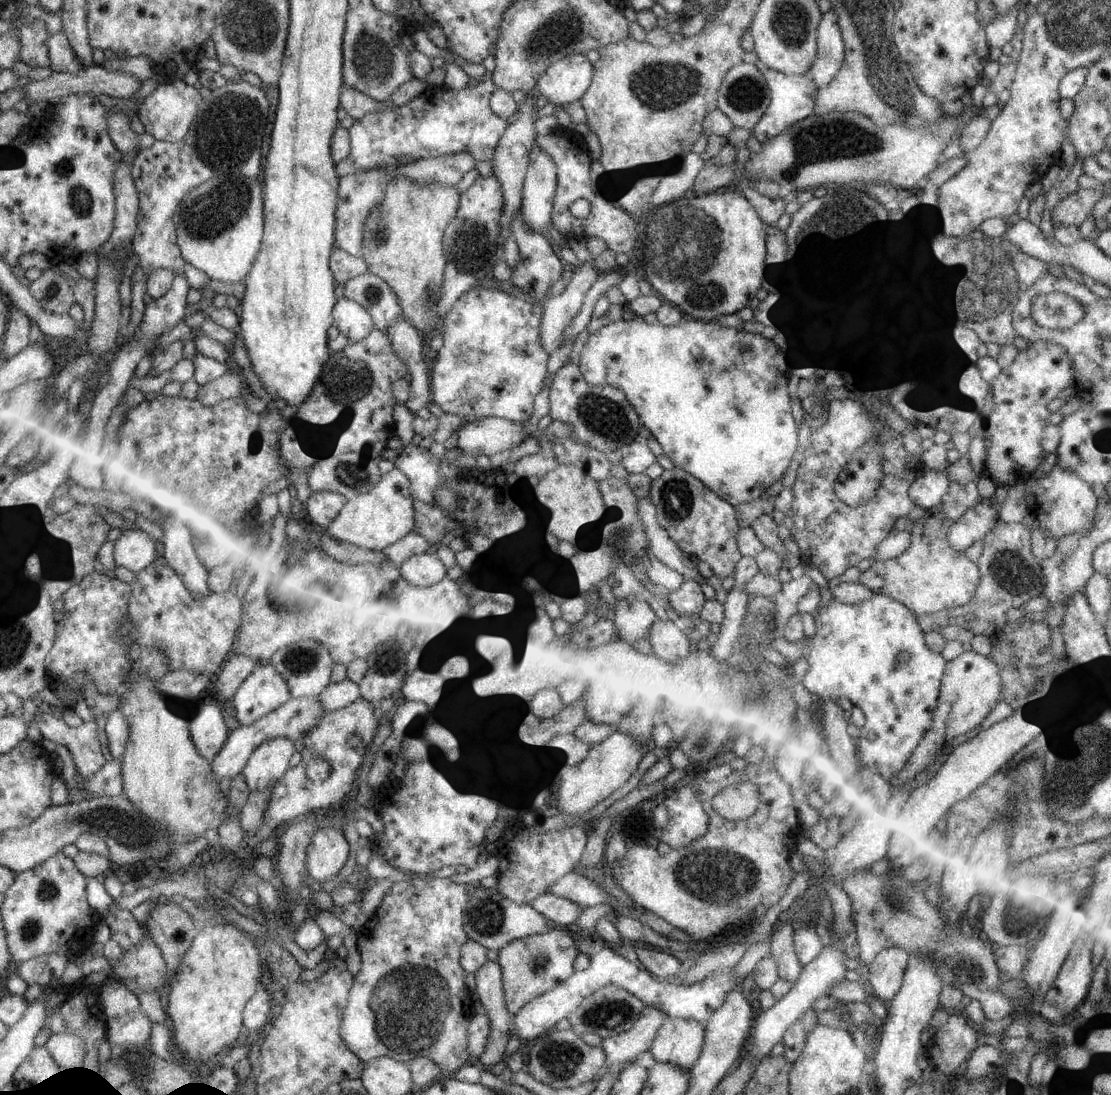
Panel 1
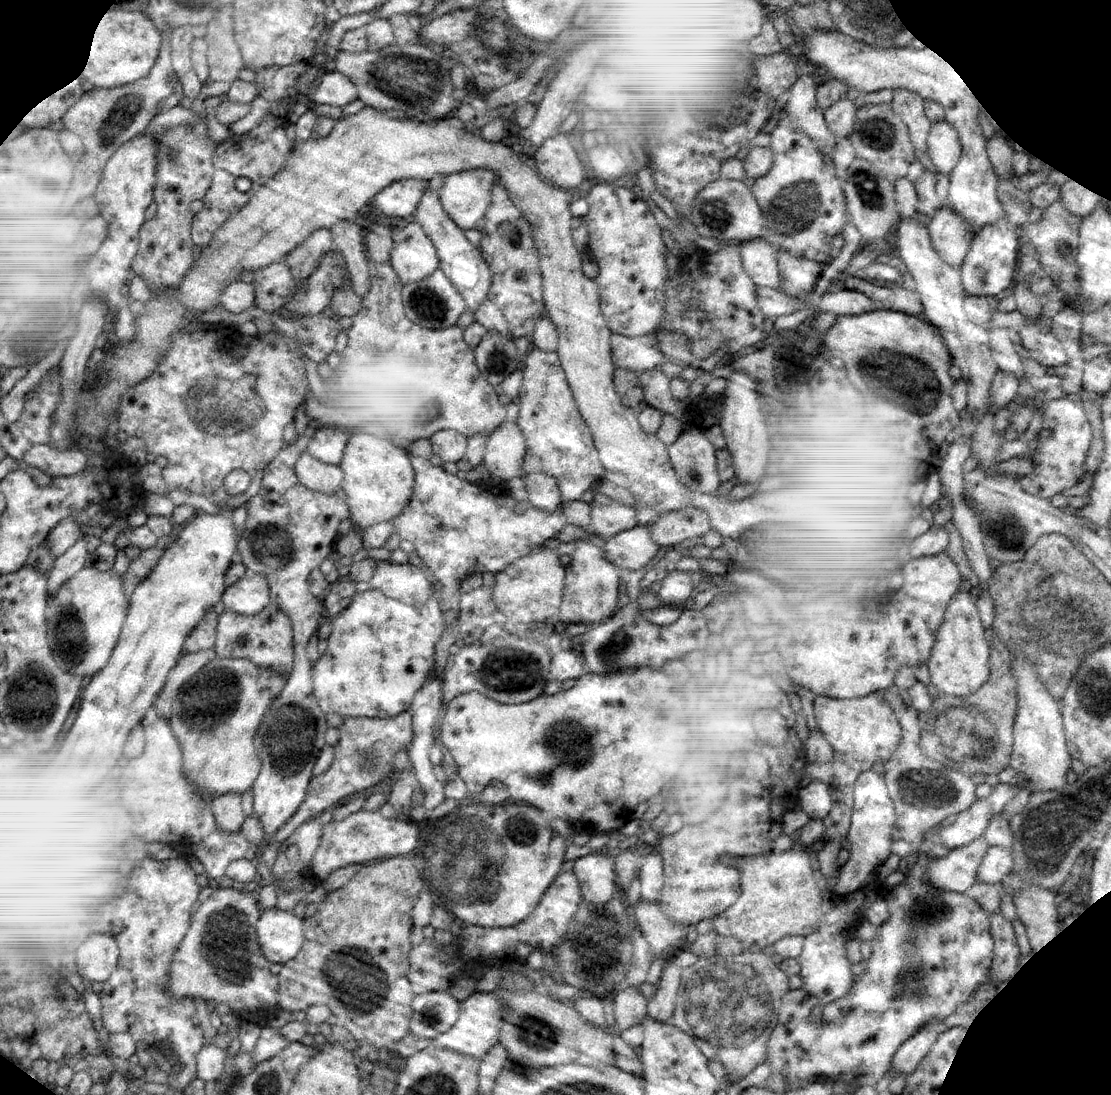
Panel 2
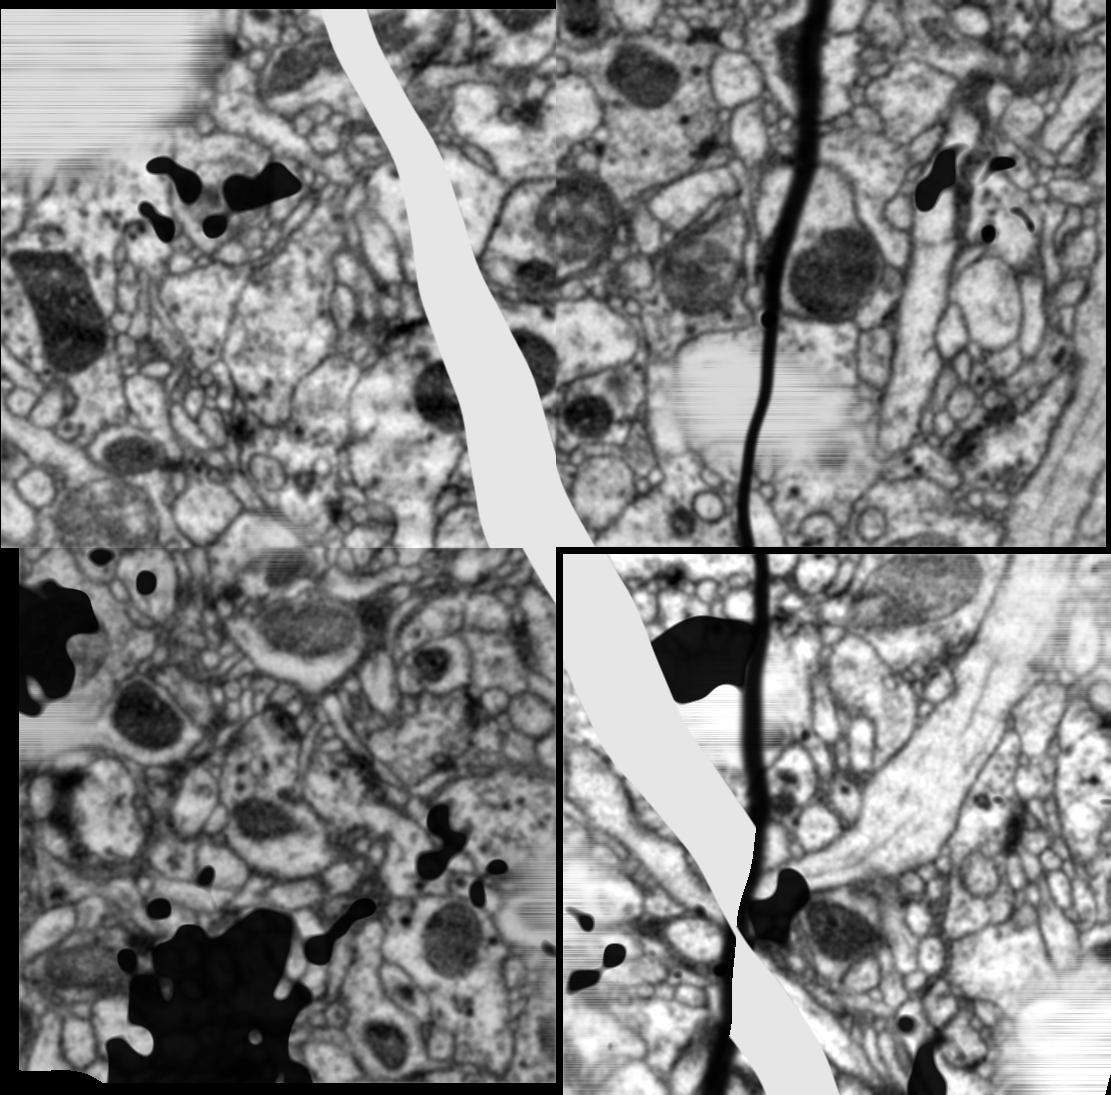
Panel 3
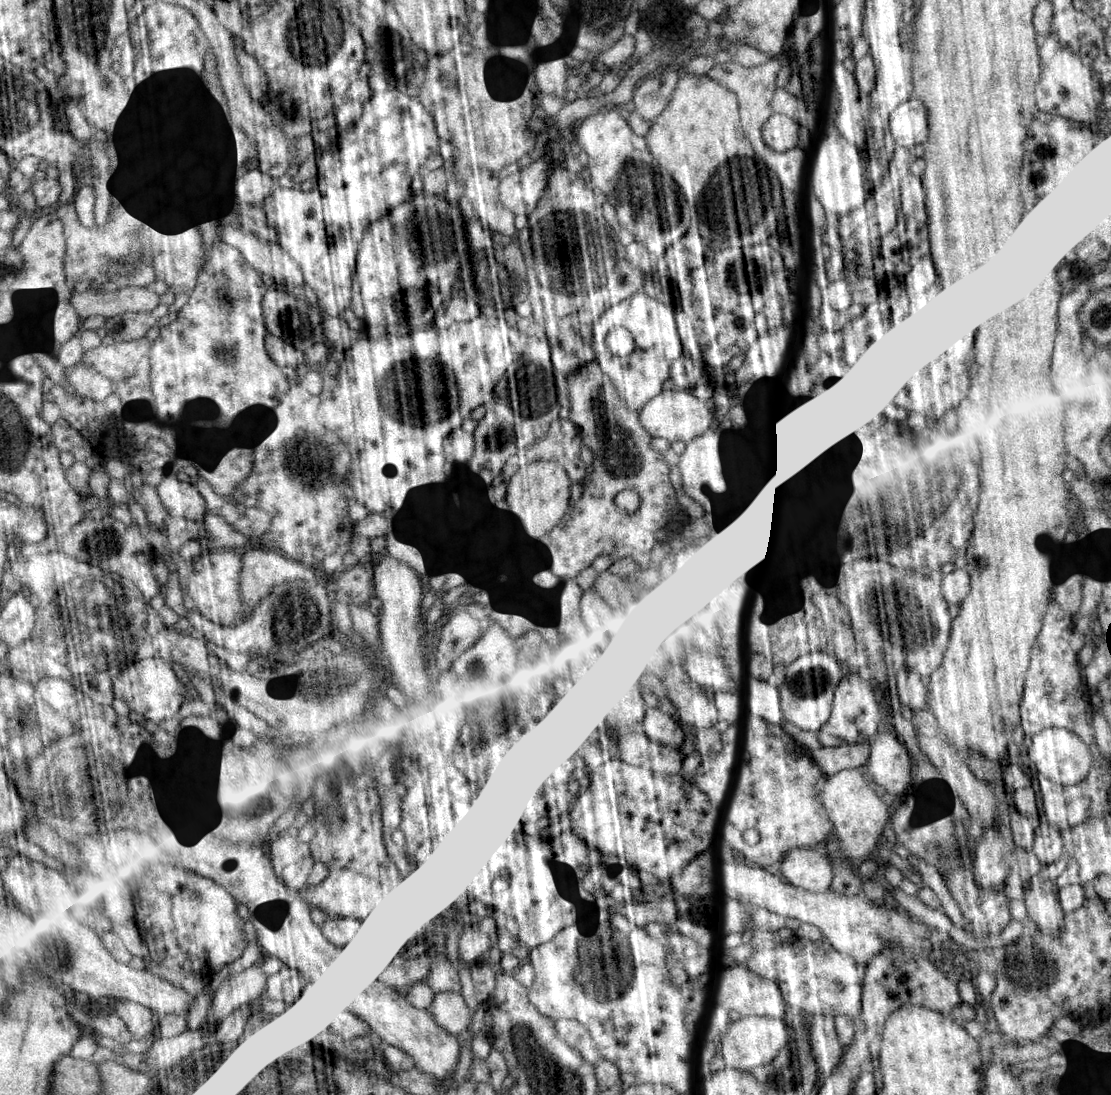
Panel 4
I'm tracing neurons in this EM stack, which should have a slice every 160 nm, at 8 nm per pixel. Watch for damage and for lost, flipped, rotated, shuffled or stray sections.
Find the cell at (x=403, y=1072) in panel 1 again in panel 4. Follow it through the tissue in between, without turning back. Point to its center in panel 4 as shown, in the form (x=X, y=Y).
(x=732, y=1089)

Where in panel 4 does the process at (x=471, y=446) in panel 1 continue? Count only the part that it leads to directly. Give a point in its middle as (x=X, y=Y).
(x=678, y=415)

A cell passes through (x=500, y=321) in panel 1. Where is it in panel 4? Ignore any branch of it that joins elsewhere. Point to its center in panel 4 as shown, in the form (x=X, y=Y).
(x=640, y=376)

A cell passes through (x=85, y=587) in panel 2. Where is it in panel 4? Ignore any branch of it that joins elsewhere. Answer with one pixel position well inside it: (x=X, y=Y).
(x=835, y=170)

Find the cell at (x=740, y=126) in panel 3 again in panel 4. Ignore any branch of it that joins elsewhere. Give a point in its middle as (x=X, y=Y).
(x=549, y=73)

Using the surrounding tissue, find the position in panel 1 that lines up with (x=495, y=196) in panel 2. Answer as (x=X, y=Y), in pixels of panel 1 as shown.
(x=288, y=793)

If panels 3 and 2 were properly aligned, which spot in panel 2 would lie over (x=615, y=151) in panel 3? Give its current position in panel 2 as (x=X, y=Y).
(x=402, y=907)

